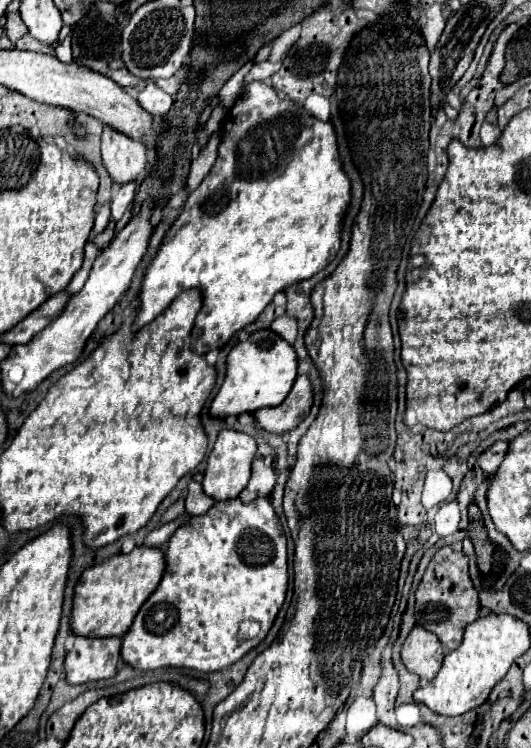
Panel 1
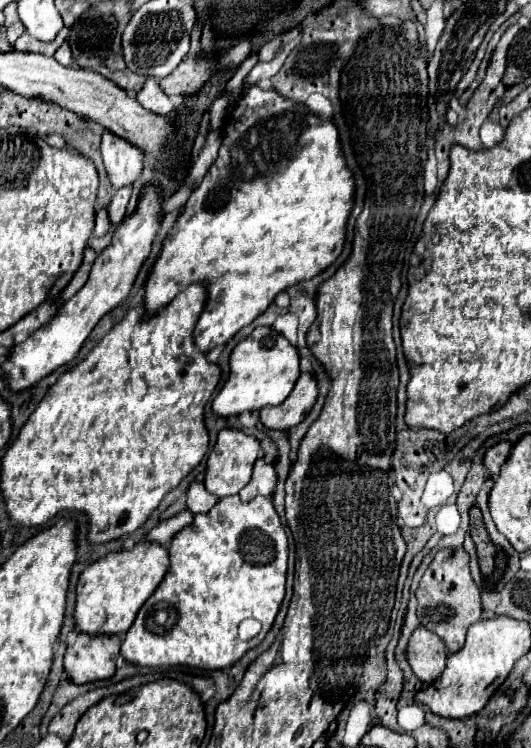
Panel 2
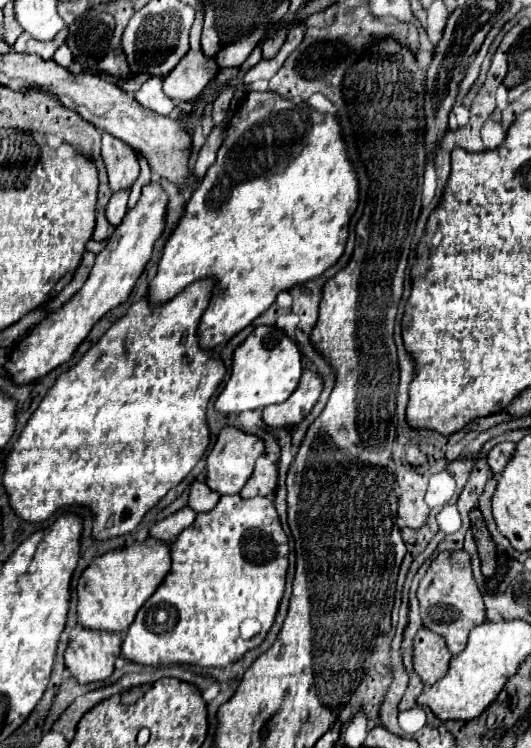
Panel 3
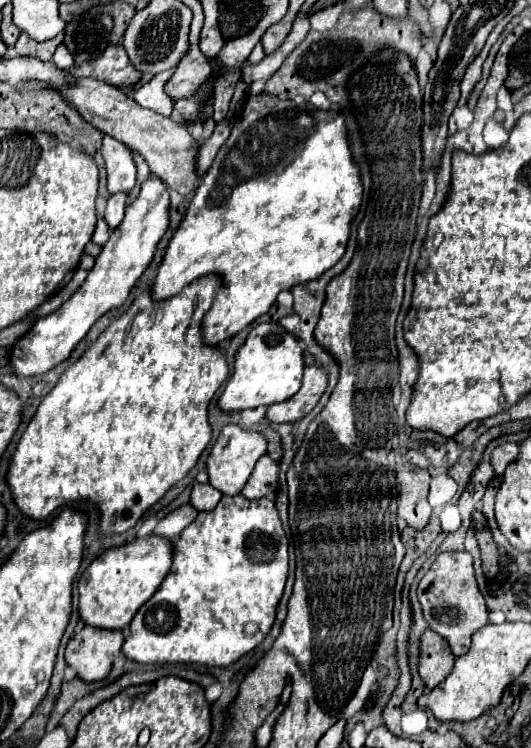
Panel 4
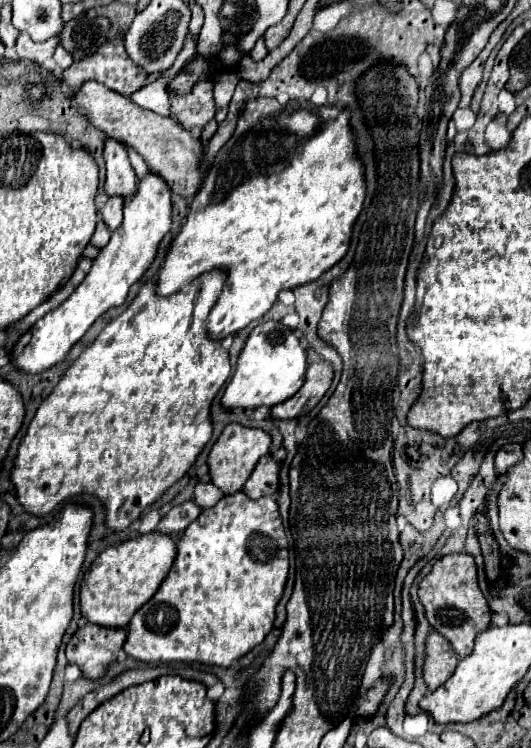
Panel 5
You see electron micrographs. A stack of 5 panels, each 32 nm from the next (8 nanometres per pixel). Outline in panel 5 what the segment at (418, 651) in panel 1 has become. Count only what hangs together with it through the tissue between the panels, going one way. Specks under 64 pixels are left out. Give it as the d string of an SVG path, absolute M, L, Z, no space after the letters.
M430 630L426 638L426 658L422 668L422 676L428 684L428 690L436 690L440 684L444 684L444 680L448 680L452 668L456 666L456 658L458 656L452 652L448 640L444 640L444 636L440 636L438 632Z

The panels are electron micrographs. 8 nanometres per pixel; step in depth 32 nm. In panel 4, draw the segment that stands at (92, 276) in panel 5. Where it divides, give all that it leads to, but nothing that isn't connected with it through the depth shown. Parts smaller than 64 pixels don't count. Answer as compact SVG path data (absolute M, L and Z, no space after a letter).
M148 178L142 184L140 196L134 204L126 208L126 216L122 224L112 232L110 240L104 244L102 252L96 256L96 264L90 270L86 282L62 304L56 312L40 318L12 348L12 356L8 366L16 376L38 376L60 362L68 360L76 344L88 334L92 324L112 308L118 308L126 302L130 290L134 288L136 280L142 276L146 266L150 264L158 240L168 230L168 208L170 196L158 178Z

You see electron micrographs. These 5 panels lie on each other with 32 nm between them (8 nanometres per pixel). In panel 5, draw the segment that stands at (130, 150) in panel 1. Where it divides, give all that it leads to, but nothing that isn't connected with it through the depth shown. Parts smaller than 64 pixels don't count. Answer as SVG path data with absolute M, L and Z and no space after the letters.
M114 138L104 140L106 160L106 194L108 196L132 196L136 190L136 174L130 164L126 146Z

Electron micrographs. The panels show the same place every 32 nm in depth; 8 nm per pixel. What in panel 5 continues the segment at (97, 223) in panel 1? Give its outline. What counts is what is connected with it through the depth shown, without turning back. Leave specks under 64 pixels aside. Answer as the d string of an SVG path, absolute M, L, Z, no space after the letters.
M98 220L96 232L94 232L94 236L92 236L90 244L94 244L96 248L104 248L104 246L108 244L108 240L110 240L110 230L106 228L106 224L104 224L102 220Z

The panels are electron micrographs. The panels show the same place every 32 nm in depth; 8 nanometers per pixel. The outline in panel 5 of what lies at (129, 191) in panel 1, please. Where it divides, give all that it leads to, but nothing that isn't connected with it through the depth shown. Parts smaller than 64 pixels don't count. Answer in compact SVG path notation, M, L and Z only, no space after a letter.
M122 196L108 198L108 202L102 210L102 220L108 224L110 230L116 230L122 224L122 208L124 208L124 198Z

